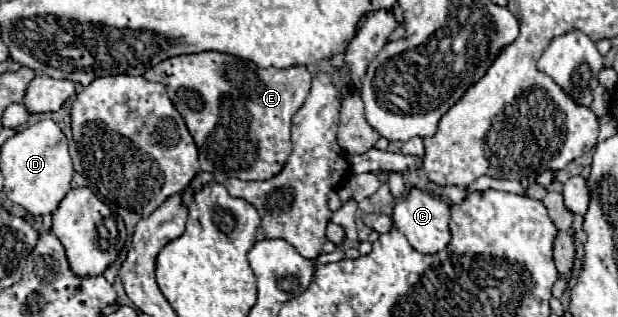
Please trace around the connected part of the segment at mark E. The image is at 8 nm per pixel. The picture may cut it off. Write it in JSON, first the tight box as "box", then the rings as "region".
{"box":[143,51,313,181],"region":[[[219,51],[169,57],[147,69],[143,77],[167,87],[197,143],[203,171],[249,181],[269,179],[283,169],[291,153],[291,117],[305,103],[313,79],[305,65],[261,69],[251,61]]]}

